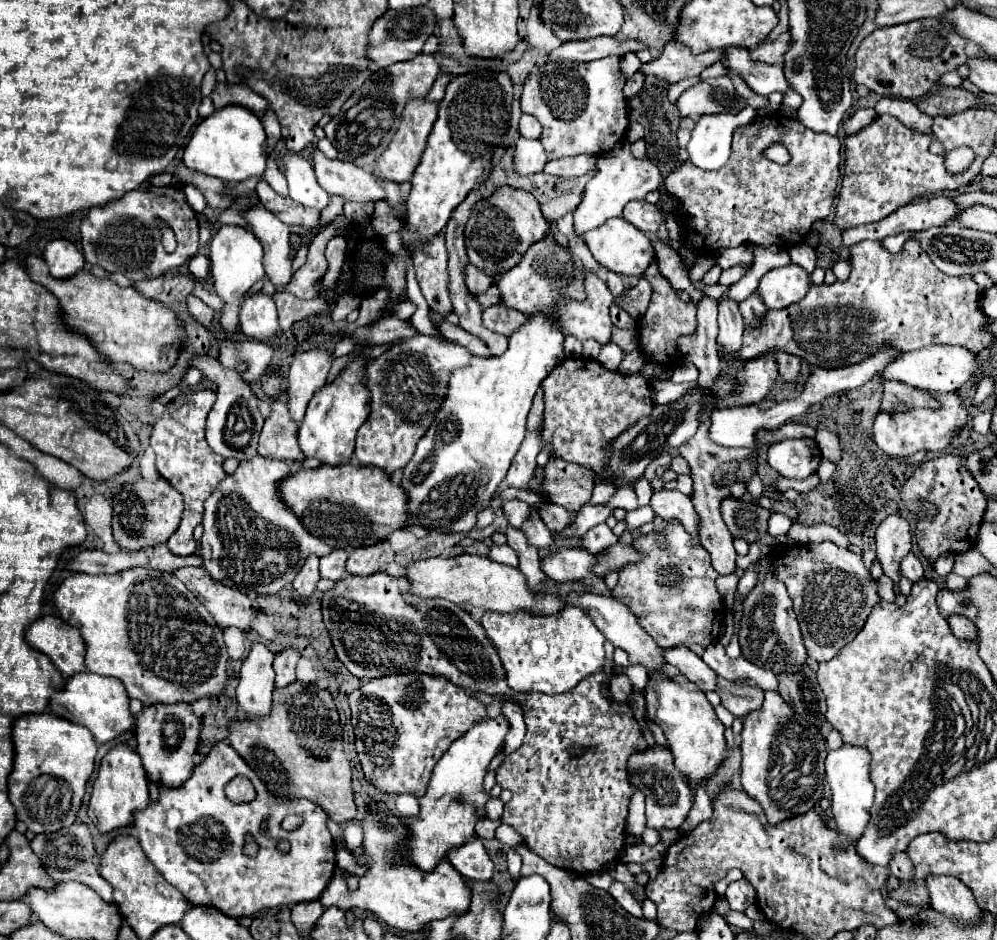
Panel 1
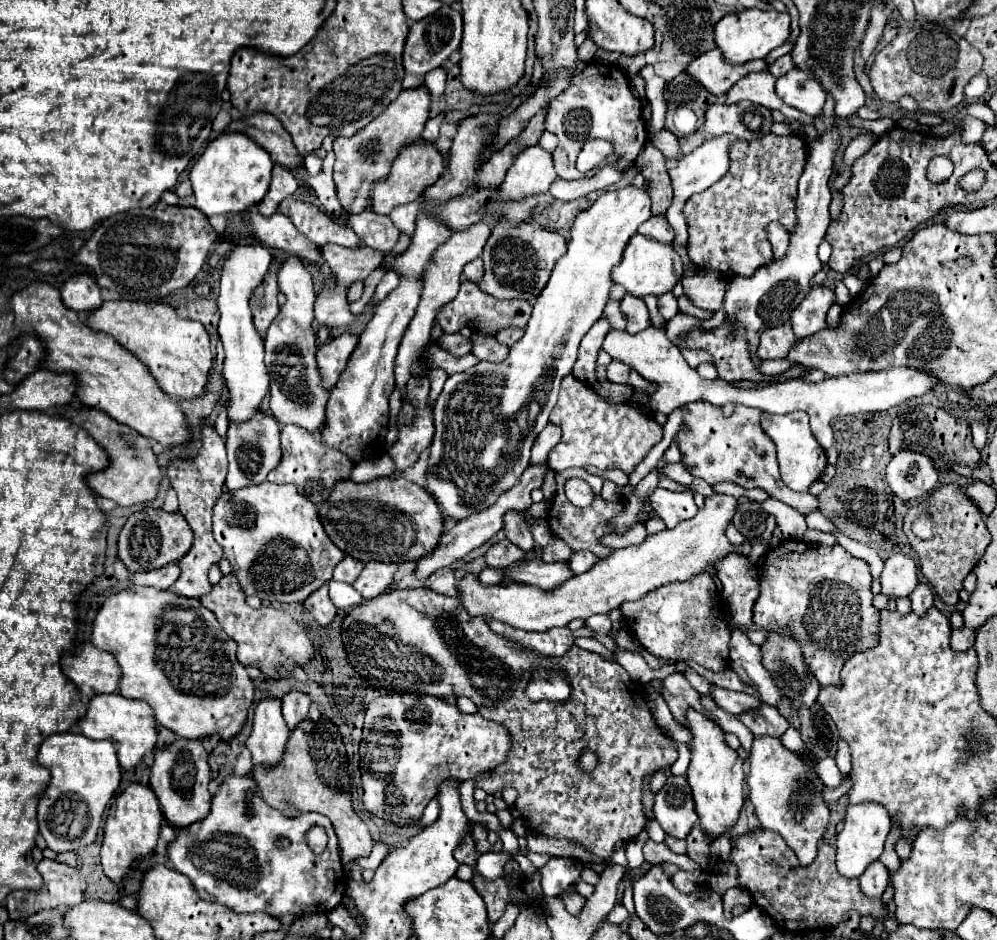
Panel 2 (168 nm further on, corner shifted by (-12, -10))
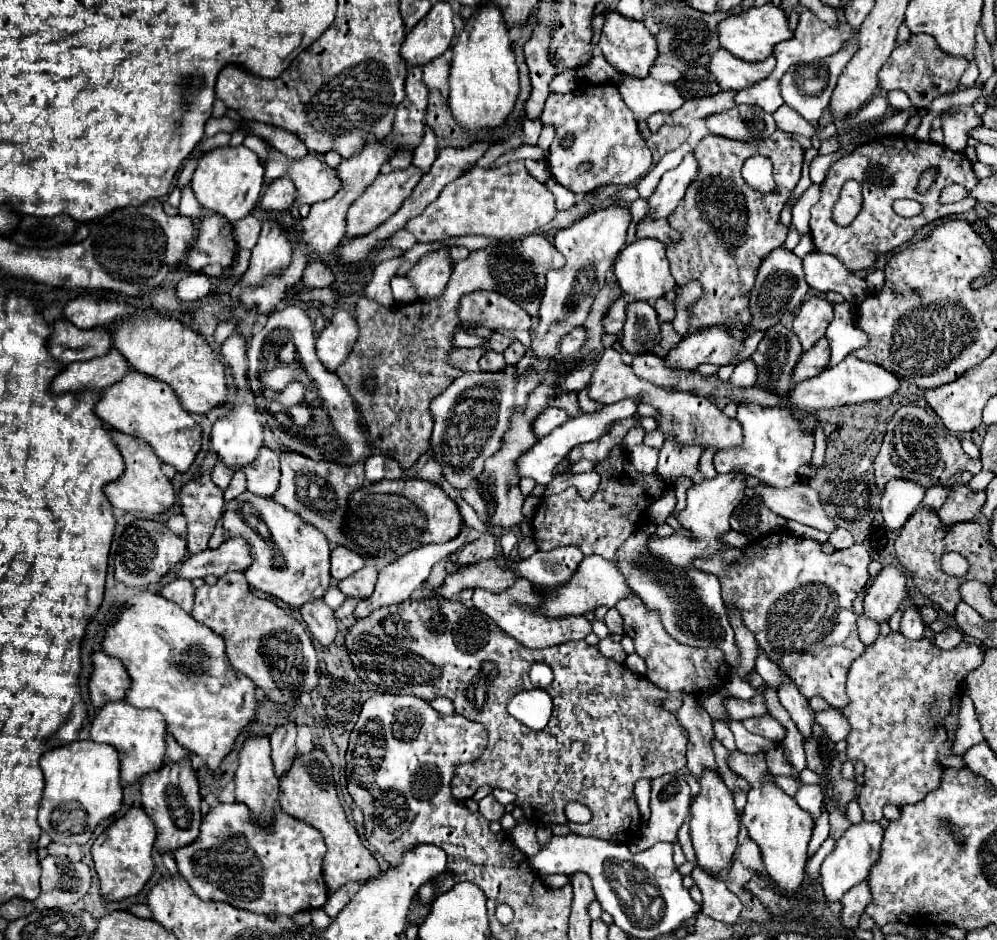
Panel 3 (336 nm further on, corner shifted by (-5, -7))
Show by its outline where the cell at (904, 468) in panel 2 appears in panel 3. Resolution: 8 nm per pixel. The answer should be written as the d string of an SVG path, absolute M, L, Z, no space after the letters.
M891 480L881 498L883 522L889 530L899 532L909 516L919 508L925 488L909 480Z

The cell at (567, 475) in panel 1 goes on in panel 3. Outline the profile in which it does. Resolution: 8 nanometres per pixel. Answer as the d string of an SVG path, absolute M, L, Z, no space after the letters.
M622 445L615 446L609 458L595 464L594 470L601 480L593 500L583 500L575 488L541 498L533 516L533 540L537 550L577 546L585 556L597 554L605 560L613 560L617 548L639 528L639 524L643 526L645 520L649 522L651 504L669 490L669 484L657 472L649 476L637 474Z

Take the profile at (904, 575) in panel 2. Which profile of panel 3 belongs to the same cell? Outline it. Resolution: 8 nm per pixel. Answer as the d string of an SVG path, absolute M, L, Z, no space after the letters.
M887 566L877 574L873 586L865 596L863 616L877 624L887 622L905 598L907 598L905 576L897 568Z

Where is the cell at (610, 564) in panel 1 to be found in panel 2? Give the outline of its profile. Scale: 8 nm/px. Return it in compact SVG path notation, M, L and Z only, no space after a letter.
M712 495L704 501L704 507L696 513L696 517L678 523L674 529L648 535L640 545L632 545L610 553L606 559L600 559L590 571L576 575L550 591L540 587L528 587L526 583L484 585L478 575L466 573L458 583L458 599L472 617L498 619L510 627L524 631L546 631L554 627L566 627L574 619L588 619L596 613L610 613L624 601L640 599L656 587L662 587L672 581L686 581L702 573L706 567L714 567L714 563L730 551L748 555L748 541L742 547L734 547L724 533L726 525L734 517L736 507L738 503L734 497Z

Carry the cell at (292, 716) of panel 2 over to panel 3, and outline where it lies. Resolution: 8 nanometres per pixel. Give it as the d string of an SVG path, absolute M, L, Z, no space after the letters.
M287 722L285 726L275 728L273 736L271 736L271 760L275 766L275 776L281 778L283 772L287 772L295 760L295 724Z

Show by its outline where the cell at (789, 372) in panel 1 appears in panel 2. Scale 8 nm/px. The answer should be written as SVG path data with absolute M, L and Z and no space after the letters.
M774 359L774 361L762 361L760 365L760 371L776 371L776 375L788 371L792 367L792 363L788 359Z

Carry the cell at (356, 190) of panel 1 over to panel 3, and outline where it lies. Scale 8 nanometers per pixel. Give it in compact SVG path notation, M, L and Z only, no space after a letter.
M511 162L493 170L475 168L465 176L453 180L447 184L441 196L429 204L421 216L411 218L405 228L415 234L419 242L435 242L467 234L483 234L511 242L521 240L533 234L537 228L549 224L555 214L555 198L547 186L539 184L525 170L523 162Z

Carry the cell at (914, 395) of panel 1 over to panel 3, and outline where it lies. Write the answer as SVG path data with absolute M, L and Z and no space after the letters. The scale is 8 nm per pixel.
M901 406L889 426L887 426L887 434L883 440L883 446L873 462L875 468L875 482L879 492L885 490L885 484L893 478L901 478L901 480L913 480L915 484L921 484L925 490L931 486L943 486L947 480L951 480L957 472L967 470L975 476L981 472L981 462L979 460L971 460L963 448L961 448L961 440L949 434L949 440L945 440L945 430L939 428L933 420L933 416L929 416L923 408L919 406Z

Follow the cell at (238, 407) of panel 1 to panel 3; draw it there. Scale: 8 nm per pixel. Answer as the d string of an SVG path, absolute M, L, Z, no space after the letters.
M263 446L257 460L251 466L243 468L243 474L247 476L247 490L251 494L273 498L281 476L277 452Z

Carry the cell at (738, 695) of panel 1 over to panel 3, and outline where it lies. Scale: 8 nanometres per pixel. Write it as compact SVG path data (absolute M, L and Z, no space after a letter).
M769 714L761 716L761 718L747 718L747 720L743 720L743 726L749 732L755 732L755 734L769 738L769 740L775 740L777 744L785 738L785 728Z

